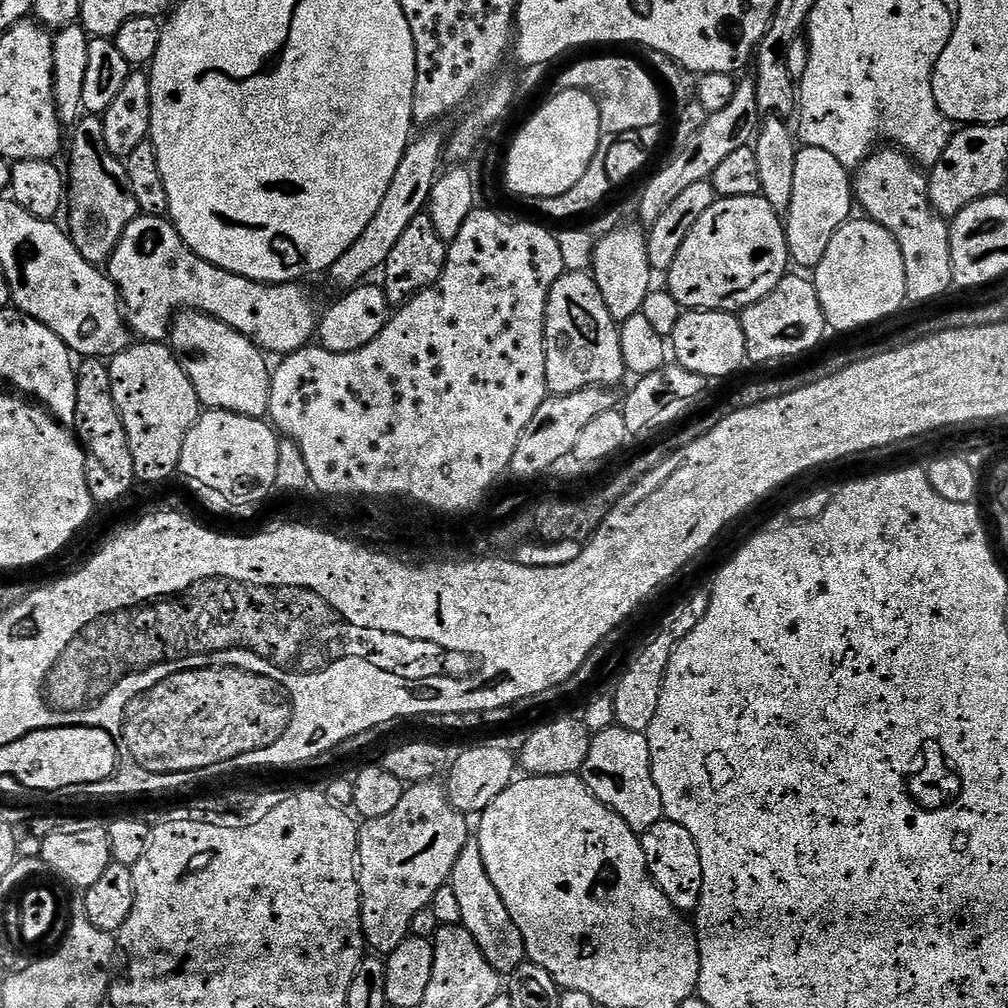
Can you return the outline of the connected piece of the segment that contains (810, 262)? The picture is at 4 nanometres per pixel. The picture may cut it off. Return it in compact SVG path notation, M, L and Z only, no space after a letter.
M807 146L796 153L794 162L794 195L786 213L784 232L788 236L788 258L800 270L815 270L830 246L830 238L853 215L854 180L849 169L829 154Z

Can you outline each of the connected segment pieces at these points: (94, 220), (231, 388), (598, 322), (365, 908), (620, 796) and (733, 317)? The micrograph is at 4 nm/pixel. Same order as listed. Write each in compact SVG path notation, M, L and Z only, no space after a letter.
M84 114L76 121L70 132L70 144L72 140L72 176L70 172L70 187L66 192L66 217L68 216L68 224L66 223L66 231L71 236L74 246L78 250L78 254L82 254L82 258L86 258L86 262L97 266L107 265L108 260L114 254L114 250L118 246L118 242L122 238L122 234L126 234L126 226L130 226L130 222L134 222L137 216L141 215L138 202L134 198L134 190L130 190L130 174L126 174L126 166L124 160L119 156L110 154L109 147L106 146L106 130L104 129L103 119L96 114Z
M177 312L170 333L170 347L183 363L186 374L205 409L226 410L243 416L264 418L270 406L272 374L265 353L238 330L201 312Z
M588 272L564 273L550 286L544 315L546 382L553 396L583 388L612 388L626 376L618 321L606 310L602 290Z
M439 783L414 784L405 787L402 802L383 818L365 820L359 825L356 842L358 879L360 882L360 927L369 949L380 954L392 952L408 936L410 918L418 910L431 905L434 894L452 879L454 862L462 854L462 846L470 838L469 821L448 800L448 793Z
M619 726L595 733L590 754L586 754L586 762L580 767L578 775L591 790L592 796L614 810L614 814L618 814L618 818L622 818L622 822L626 822L626 826L637 834L650 830L650 826L665 819L662 794L658 794L658 785L654 783L650 746L645 733Z
M681 311L678 326L674 326L670 337L670 352L675 363L694 374L708 377L712 382L734 375L748 360L746 334L739 315L734 312Z

